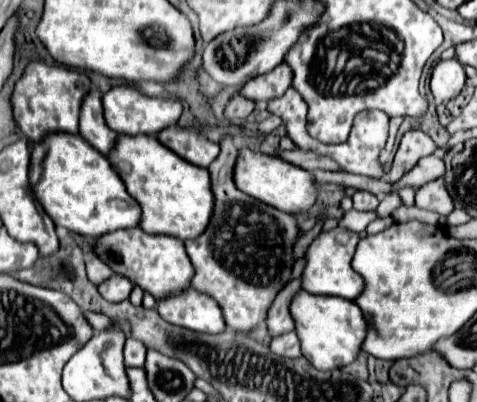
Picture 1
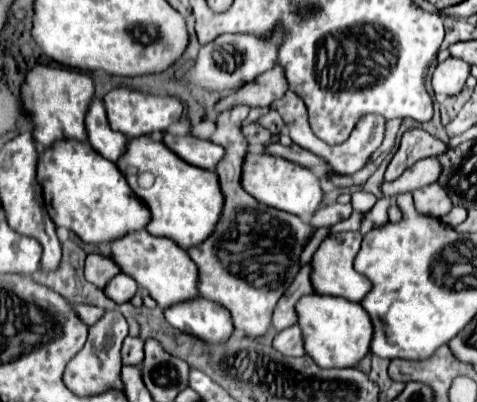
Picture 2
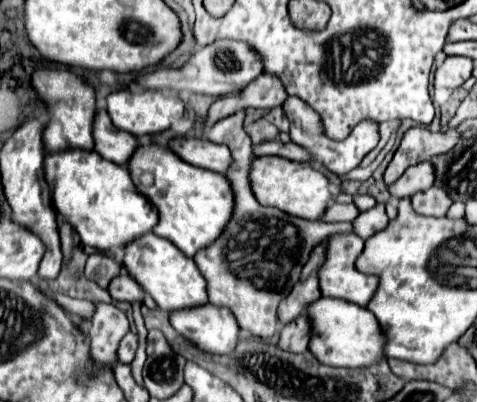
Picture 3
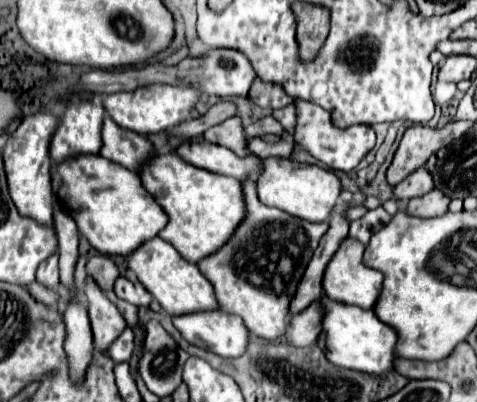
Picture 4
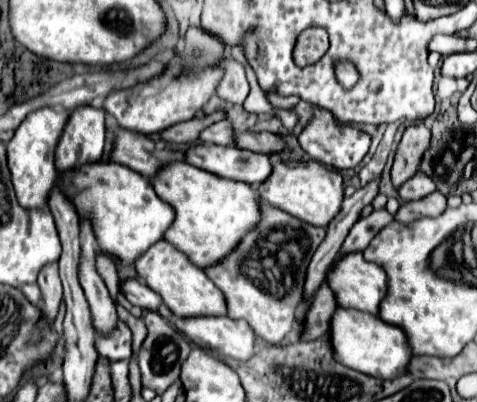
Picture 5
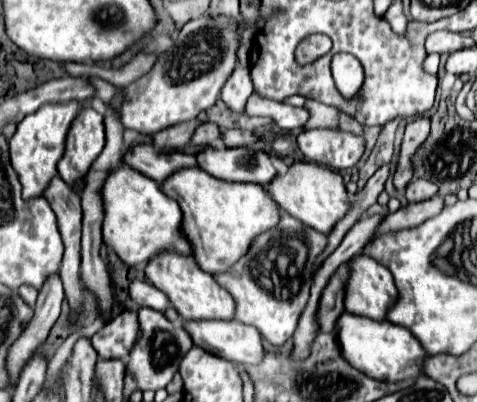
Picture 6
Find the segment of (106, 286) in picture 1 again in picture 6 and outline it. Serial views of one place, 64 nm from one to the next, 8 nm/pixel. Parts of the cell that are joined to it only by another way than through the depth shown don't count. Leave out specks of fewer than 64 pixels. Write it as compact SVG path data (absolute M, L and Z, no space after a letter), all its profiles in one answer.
M132 280L128 286L128 294L138 306L148 306L158 312L164 312L168 308L168 298L148 282Z

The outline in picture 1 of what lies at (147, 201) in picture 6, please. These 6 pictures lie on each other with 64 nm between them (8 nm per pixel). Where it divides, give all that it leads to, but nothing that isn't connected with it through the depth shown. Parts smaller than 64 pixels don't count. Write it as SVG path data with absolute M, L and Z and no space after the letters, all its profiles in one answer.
M60 132L60 136L48 136L44 144L32 144L30 188L56 226L64 226L66 230L82 236L98 238L120 228L134 228L140 222L140 206L132 200L132 196L128 196L124 182L112 170L108 160L100 156L100 152L96 152L96 148L92 148L84 138L68 136L68 132Z

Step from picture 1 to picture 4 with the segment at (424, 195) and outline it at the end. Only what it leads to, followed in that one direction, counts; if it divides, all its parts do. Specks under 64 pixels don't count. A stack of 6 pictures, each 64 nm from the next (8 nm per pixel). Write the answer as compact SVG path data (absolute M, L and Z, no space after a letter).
M432 190L428 192L426 196L418 196L418 198L412 198L408 202L408 208L406 212L410 216L420 216L420 218L434 218L434 216L440 216L440 214L446 214L448 212L448 204L450 204L450 198L444 196L444 192L440 190Z

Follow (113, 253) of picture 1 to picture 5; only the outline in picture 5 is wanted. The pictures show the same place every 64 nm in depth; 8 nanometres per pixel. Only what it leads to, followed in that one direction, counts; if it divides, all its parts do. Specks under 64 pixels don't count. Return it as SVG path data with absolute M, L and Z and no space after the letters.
M166 240L156 242L140 260L134 262L134 268L138 276L146 282L148 288L152 288L156 294L160 294L162 302L170 308L174 316L190 318L190 316L224 316L226 304L222 292L212 284L212 280L204 274L204 270L196 268L182 252L178 252L172 244Z

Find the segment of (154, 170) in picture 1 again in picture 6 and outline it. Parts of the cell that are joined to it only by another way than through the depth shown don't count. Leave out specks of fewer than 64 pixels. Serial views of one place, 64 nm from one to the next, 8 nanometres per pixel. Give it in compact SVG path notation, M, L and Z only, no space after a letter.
M188 168L186 172L176 172L160 184L162 192L180 204L184 212L182 232L192 244L192 258L208 274L218 274L228 270L240 256L246 254L248 244L256 234L266 232L280 220L280 210L268 192L258 184L240 184L216 180L200 168Z

